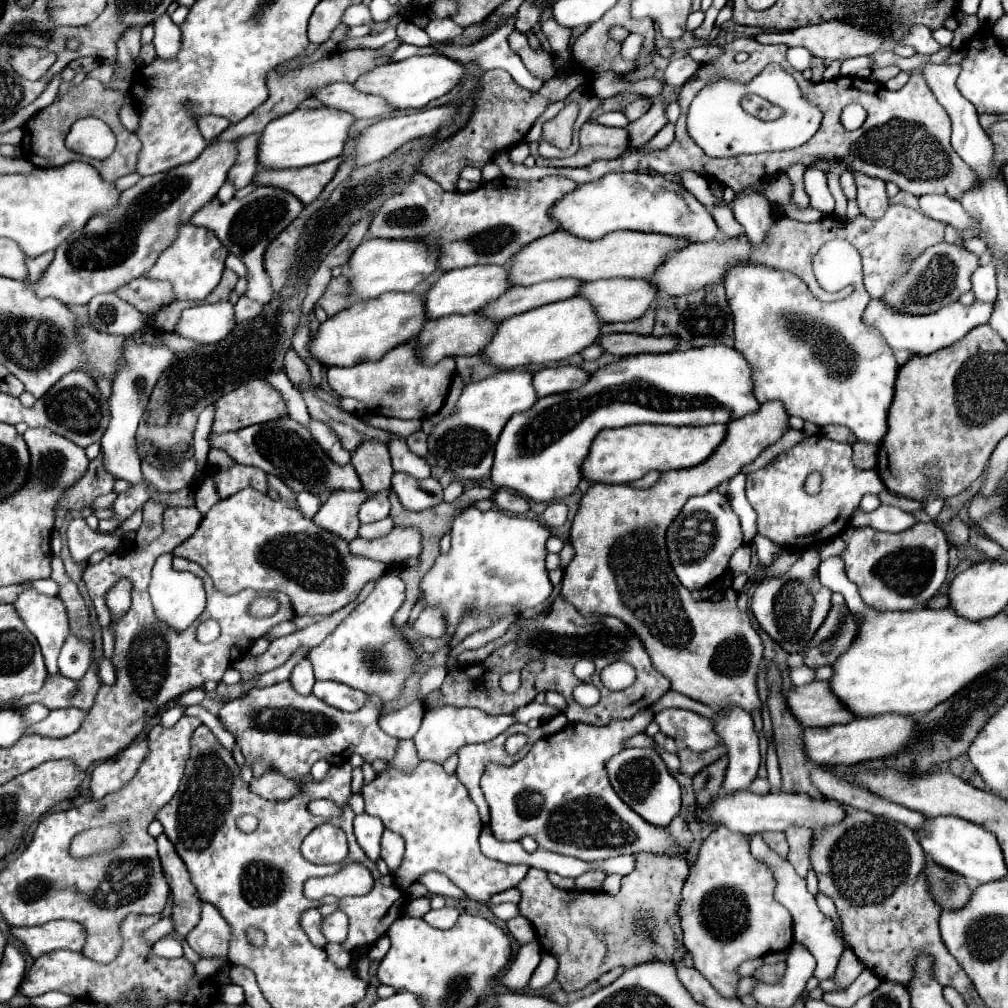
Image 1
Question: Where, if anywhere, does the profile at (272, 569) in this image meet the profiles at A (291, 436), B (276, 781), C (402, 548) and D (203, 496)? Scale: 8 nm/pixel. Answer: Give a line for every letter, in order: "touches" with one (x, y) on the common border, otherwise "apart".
A: touches (283, 482)
B: apart
C: touches (366, 557)
D: touches (211, 507)

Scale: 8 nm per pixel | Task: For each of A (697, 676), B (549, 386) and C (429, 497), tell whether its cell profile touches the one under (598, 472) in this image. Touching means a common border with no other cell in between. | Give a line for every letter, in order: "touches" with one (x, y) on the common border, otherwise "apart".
A: touches (704, 460)
B: apart
C: apart

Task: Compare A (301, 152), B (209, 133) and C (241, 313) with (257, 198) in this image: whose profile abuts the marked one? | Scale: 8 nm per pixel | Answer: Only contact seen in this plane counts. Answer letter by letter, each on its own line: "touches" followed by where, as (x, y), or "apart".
A: apart
B: apart
C: touches (252, 299)

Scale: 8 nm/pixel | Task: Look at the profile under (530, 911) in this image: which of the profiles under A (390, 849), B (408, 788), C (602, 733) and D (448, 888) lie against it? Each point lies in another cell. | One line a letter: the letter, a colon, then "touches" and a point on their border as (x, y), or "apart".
A: apart
B: touches (522, 878)
C: touches (660, 855)
D: apart

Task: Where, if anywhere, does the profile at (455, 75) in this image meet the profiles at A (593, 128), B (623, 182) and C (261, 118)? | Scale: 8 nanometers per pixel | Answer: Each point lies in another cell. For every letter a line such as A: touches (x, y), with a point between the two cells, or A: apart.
A: apart
B: apart
C: touches (369, 70)

